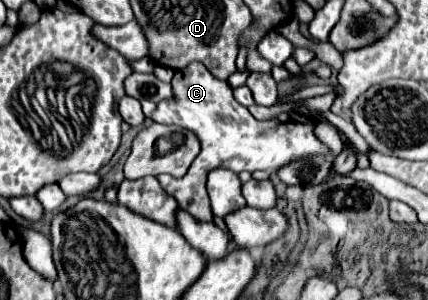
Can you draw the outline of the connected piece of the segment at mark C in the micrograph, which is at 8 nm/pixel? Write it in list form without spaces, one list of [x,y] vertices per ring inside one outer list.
[[[195,61],[185,69],[175,71],[173,75],[173,99],[163,99],[157,103],[155,113],[151,119],[155,123],[173,123],[183,129],[193,131],[201,141],[201,153],[191,163],[189,171],[181,179],[173,179],[171,175],[157,175],[157,181],[161,187],[177,199],[179,207],[185,209],[189,215],[201,221],[213,221],[213,211],[207,197],[207,175],[209,171],[217,167],[225,167],[233,173],[241,171],[277,171],[279,167],[285,167],[285,163],[293,163],[297,159],[307,159],[309,155],[325,155],[325,159],[331,159],[333,153],[325,143],[321,143],[313,135],[313,127],[317,121],[313,117],[307,117],[303,113],[291,111],[281,113],[275,119],[269,121],[257,121],[249,109],[241,107],[233,99],[233,89],[227,81],[217,79],[203,63]]]

